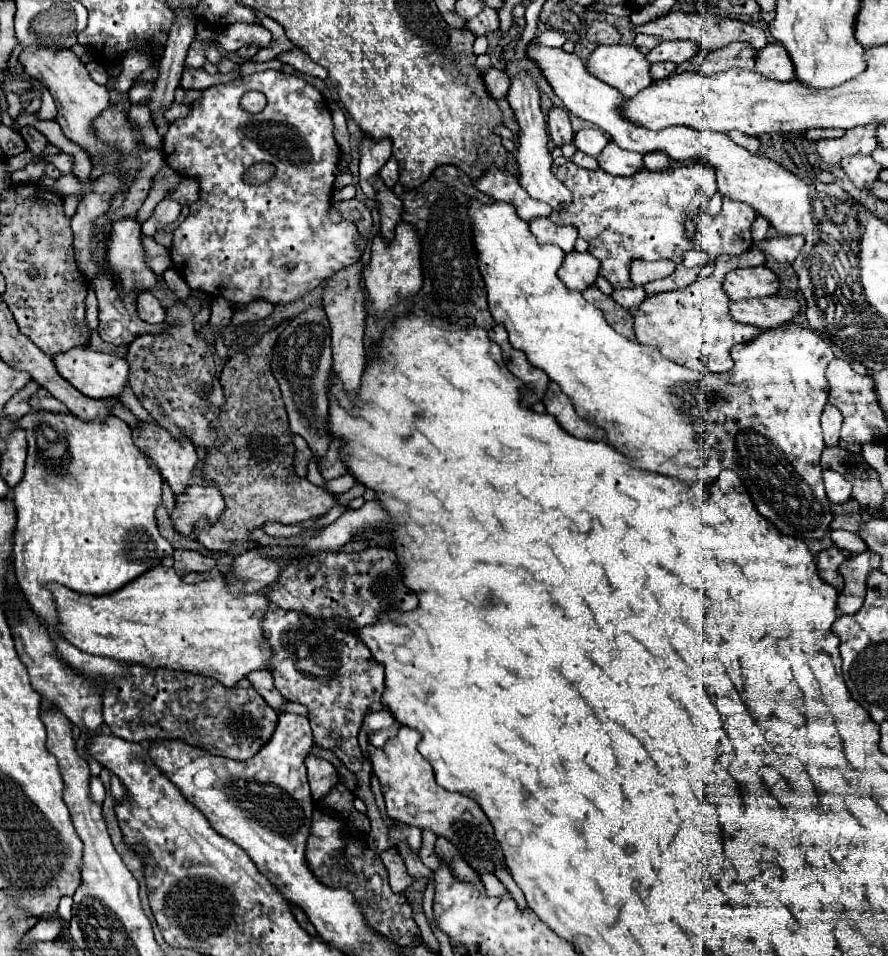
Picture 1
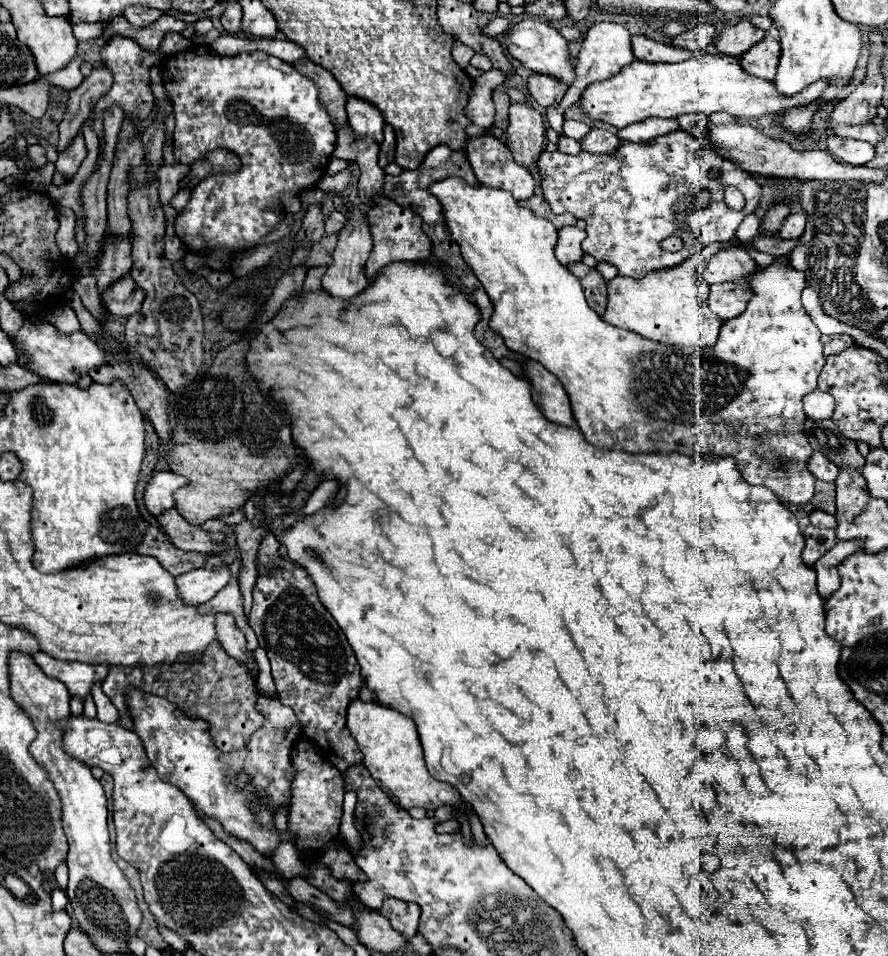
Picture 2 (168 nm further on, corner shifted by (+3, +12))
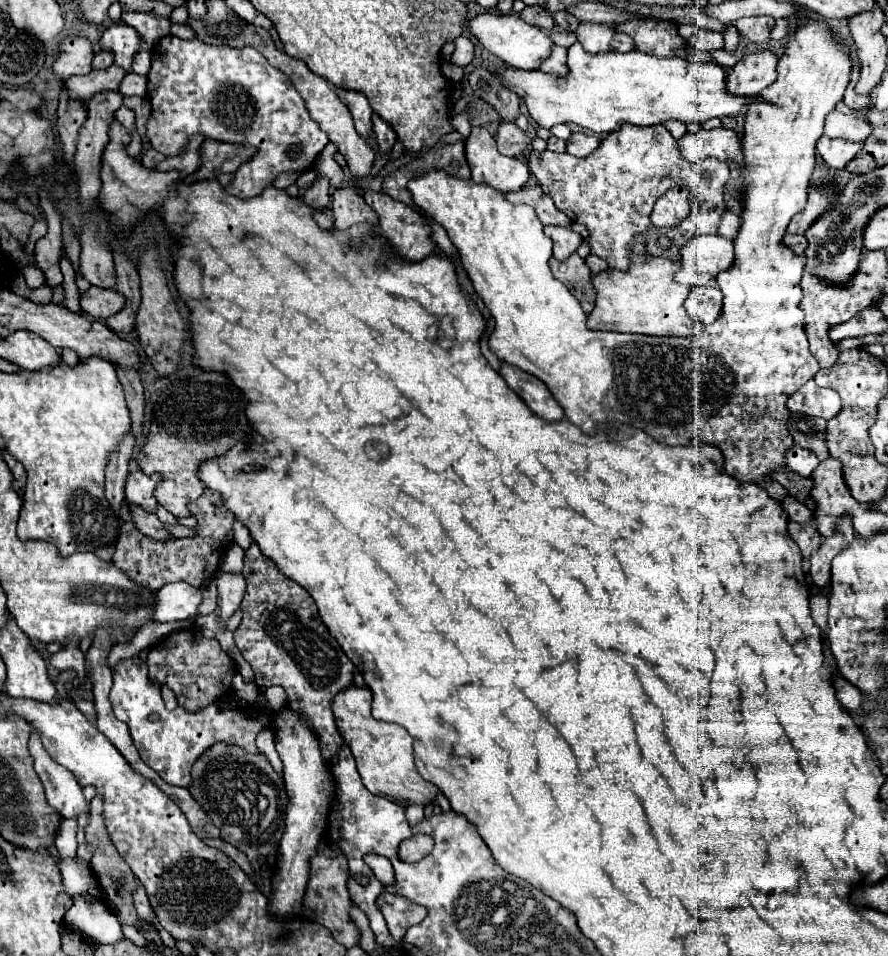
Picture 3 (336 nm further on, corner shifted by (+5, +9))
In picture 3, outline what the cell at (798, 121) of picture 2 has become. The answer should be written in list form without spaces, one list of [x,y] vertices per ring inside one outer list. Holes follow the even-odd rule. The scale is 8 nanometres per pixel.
[[[804,18],[800,22],[800,28],[790,36],[788,46],[786,46],[782,58],[778,60],[778,78],[776,78],[776,82],[760,92],[762,102],[754,102],[754,104],[748,106],[748,112],[746,112],[746,118],[744,118],[744,138],[742,138],[742,150],[744,150],[744,158],[746,158],[748,166],[744,166],[740,170],[740,176],[744,178],[744,192],[742,192],[742,200],[740,200],[740,206],[742,206],[740,230],[738,230],[738,236],[734,238],[736,258],[734,258],[734,266],[730,266],[730,270],[724,270],[716,278],[718,288],[722,290],[722,314],[720,314],[720,318],[714,324],[702,328],[698,334],[692,334],[692,336],[682,336],[682,338],[678,338],[678,336],[662,336],[662,338],[658,338],[658,336],[634,336],[634,334],[620,334],[620,332],[588,330],[586,328],[586,314],[580,308],[578,300],[570,294],[570,290],[562,282],[558,282],[552,276],[552,270],[548,266],[548,260],[552,256],[552,240],[548,236],[544,236],[542,222],[538,220],[536,212],[530,206],[526,206],[526,204],[510,204],[510,202],[506,202],[502,192],[492,190],[488,184],[476,184],[474,180],[460,180],[460,178],[454,178],[454,176],[446,174],[444,170],[430,170],[430,172],[414,174],[410,178],[410,182],[408,182],[408,190],[412,194],[414,204],[424,214],[428,214],[434,222],[440,222],[440,226],[448,232],[452,244],[460,252],[462,266],[464,266],[464,270],[466,270],[466,274],[468,274],[468,278],[470,278],[470,282],[472,282],[472,286],[476,290],[476,294],[480,298],[484,294],[482,300],[484,300],[486,308],[490,310],[490,314],[496,320],[496,330],[490,336],[490,350],[500,360],[504,360],[508,364],[514,364],[514,366],[522,368],[524,372],[530,372],[532,376],[540,378],[548,386],[548,390],[552,392],[554,400],[562,406],[566,418],[572,424],[582,428],[586,434],[596,434],[594,430],[598,430],[598,424],[612,426],[612,422],[616,420],[620,424],[644,430],[648,436],[652,436],[654,440],[664,442],[668,446],[690,446],[690,444],[694,444],[694,438],[710,440],[710,442],[700,442],[700,444],[712,444],[712,446],[722,450],[730,476],[738,478],[740,482],[770,480],[768,472],[778,468],[778,466],[784,466],[784,452],[792,446],[792,436],[788,434],[788,428],[786,428],[786,420],[790,416],[790,412],[786,408],[786,398],[792,392],[796,392],[802,386],[802,382],[814,378],[814,374],[820,370],[820,364],[816,362],[816,358],[808,350],[808,338],[806,338],[806,332],[804,332],[804,310],[800,308],[800,300],[802,300],[800,278],[802,278],[802,270],[806,266],[806,258],[794,254],[782,240],[784,240],[784,234],[786,234],[786,228],[788,228],[792,216],[802,212],[804,206],[806,206],[808,188],[810,188],[810,176],[812,176],[812,170],[816,166],[816,148],[814,146],[816,146],[818,138],[824,134],[826,114],[832,112],[834,106],[842,100],[844,90],[848,86],[848,80],[850,80],[850,54],[840,44],[840,36],[836,32],[832,32],[824,22]]]

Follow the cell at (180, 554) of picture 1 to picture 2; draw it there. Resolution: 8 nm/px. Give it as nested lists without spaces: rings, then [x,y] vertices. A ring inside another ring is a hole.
[[[148,527],[146,535],[144,535],[144,543],[138,547],[138,553],[142,555],[152,555],[156,557],[164,569],[168,569],[174,577],[190,571],[190,569],[196,569],[196,567],[202,567],[206,557],[204,553],[188,553],[188,551],[180,551],[178,547],[174,547],[174,543],[164,537],[164,533],[156,527]]]

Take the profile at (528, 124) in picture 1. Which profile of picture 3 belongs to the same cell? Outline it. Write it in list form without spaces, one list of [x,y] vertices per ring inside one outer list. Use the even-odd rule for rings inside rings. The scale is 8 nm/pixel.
[[[502,124],[496,134],[498,152],[504,156],[518,156],[520,152],[528,150],[530,138],[524,134],[516,124]]]

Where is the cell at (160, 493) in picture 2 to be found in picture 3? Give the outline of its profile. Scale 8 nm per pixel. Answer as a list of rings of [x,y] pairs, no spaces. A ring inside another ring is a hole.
[[[130,472],[126,478],[126,486],[124,486],[124,494],[126,494],[126,502],[134,502],[138,506],[142,506],[148,512],[154,512],[158,502],[154,498],[154,488],[160,482],[160,478],[154,476],[146,476],[142,472]]]

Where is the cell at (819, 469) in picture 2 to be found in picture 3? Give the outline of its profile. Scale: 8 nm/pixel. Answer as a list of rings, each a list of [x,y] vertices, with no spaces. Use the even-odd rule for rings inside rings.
[[[794,444],[794,446],[790,446],[790,448],[786,450],[786,466],[788,466],[792,472],[798,472],[800,476],[810,478],[812,470],[818,466],[818,462],[820,462],[820,460],[816,458],[814,452],[810,452],[810,450],[806,450],[806,448],[798,446],[798,444]]]

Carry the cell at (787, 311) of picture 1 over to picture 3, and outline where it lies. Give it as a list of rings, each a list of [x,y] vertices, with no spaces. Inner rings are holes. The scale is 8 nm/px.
[[[716,286],[692,288],[684,302],[684,308],[694,322],[698,322],[700,326],[708,326],[722,312],[722,292]]]

